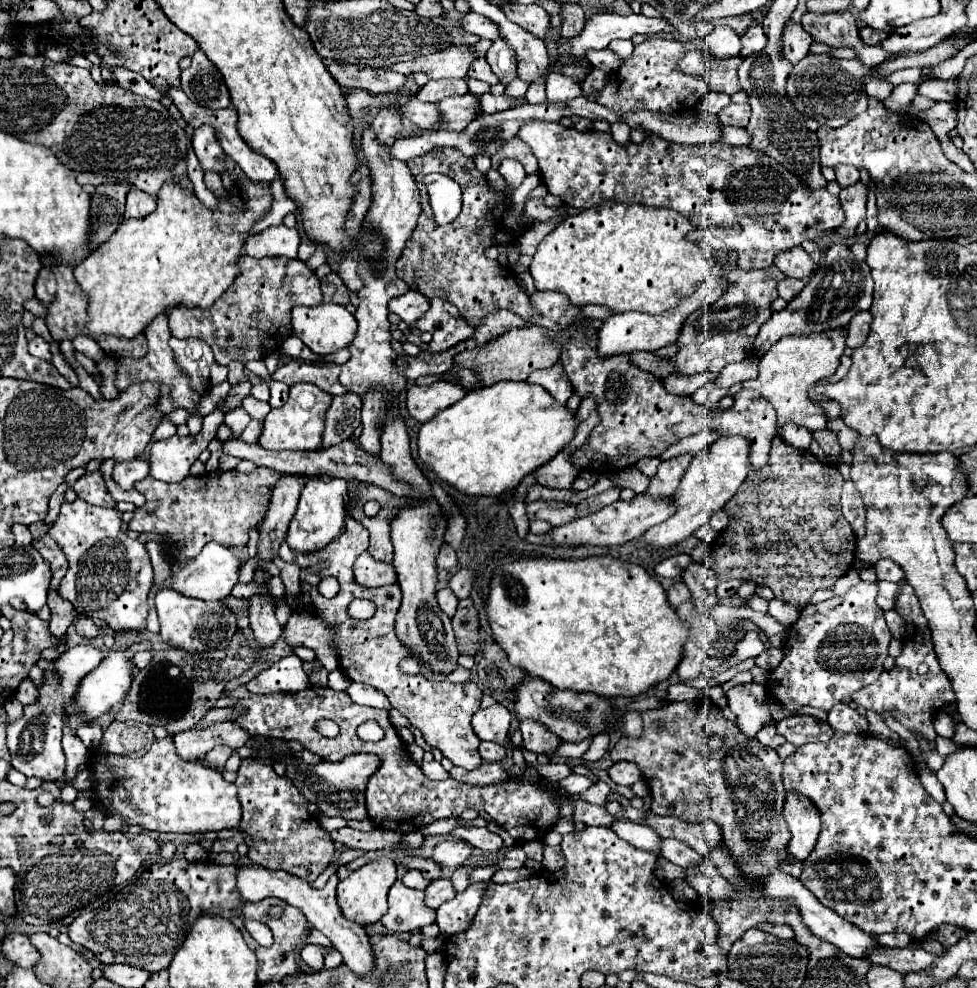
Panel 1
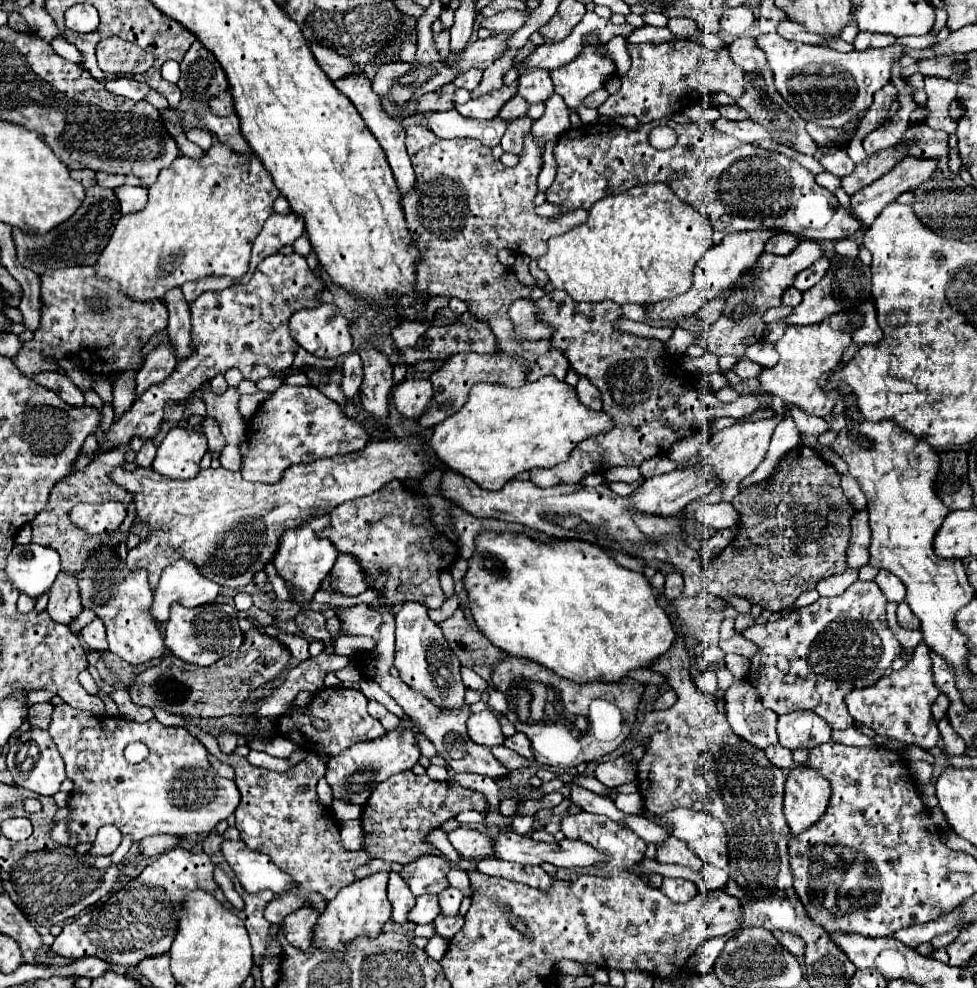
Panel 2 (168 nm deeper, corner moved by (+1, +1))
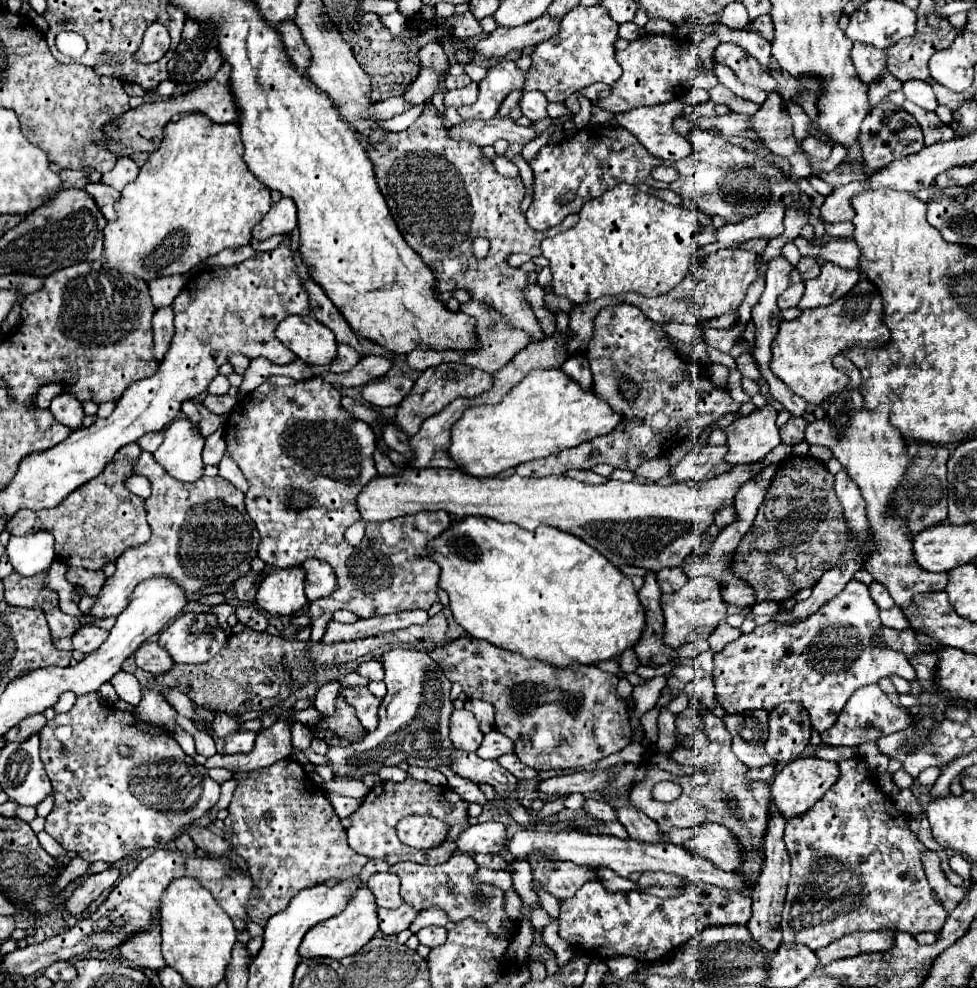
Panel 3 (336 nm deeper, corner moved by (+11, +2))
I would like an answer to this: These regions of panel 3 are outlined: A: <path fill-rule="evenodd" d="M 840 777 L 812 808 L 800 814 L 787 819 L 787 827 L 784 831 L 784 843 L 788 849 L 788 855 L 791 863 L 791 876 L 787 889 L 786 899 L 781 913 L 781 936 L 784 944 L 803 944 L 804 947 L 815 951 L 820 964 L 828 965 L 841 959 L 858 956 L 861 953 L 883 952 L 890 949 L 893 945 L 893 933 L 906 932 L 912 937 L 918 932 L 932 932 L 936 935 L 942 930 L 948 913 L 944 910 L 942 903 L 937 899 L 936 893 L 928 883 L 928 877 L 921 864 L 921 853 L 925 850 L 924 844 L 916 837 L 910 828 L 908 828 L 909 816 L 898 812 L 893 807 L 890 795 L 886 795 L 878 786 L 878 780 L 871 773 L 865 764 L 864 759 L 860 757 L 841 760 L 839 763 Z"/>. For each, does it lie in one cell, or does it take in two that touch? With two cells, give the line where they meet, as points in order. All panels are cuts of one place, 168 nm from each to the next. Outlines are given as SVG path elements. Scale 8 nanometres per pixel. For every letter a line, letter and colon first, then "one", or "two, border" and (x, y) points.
A: two, border (893, 932), (884, 928), (868, 931), (857, 930), (846, 933), (814, 950)

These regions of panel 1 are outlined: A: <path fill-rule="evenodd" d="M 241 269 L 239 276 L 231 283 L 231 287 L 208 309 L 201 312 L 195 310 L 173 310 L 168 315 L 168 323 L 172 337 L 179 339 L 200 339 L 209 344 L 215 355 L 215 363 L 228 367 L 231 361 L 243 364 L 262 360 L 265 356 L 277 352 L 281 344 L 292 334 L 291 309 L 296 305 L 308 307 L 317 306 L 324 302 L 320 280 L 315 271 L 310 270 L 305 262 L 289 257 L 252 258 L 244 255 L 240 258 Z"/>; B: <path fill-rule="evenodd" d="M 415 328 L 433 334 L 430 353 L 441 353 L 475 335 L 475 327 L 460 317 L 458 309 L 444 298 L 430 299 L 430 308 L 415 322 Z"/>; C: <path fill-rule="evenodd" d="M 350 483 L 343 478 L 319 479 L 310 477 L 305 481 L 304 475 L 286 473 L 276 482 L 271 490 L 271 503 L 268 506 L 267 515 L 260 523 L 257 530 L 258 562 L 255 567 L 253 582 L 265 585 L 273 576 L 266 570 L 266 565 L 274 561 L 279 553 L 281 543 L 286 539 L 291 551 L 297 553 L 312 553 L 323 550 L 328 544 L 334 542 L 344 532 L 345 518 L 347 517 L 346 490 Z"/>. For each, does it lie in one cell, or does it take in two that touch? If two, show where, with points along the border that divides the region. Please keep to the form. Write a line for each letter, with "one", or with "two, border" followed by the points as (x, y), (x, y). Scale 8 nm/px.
A: one
B: one
C: two, border (306, 481), (303, 484), (296, 509), (289, 522), (288, 530), (285, 534), (286, 538)

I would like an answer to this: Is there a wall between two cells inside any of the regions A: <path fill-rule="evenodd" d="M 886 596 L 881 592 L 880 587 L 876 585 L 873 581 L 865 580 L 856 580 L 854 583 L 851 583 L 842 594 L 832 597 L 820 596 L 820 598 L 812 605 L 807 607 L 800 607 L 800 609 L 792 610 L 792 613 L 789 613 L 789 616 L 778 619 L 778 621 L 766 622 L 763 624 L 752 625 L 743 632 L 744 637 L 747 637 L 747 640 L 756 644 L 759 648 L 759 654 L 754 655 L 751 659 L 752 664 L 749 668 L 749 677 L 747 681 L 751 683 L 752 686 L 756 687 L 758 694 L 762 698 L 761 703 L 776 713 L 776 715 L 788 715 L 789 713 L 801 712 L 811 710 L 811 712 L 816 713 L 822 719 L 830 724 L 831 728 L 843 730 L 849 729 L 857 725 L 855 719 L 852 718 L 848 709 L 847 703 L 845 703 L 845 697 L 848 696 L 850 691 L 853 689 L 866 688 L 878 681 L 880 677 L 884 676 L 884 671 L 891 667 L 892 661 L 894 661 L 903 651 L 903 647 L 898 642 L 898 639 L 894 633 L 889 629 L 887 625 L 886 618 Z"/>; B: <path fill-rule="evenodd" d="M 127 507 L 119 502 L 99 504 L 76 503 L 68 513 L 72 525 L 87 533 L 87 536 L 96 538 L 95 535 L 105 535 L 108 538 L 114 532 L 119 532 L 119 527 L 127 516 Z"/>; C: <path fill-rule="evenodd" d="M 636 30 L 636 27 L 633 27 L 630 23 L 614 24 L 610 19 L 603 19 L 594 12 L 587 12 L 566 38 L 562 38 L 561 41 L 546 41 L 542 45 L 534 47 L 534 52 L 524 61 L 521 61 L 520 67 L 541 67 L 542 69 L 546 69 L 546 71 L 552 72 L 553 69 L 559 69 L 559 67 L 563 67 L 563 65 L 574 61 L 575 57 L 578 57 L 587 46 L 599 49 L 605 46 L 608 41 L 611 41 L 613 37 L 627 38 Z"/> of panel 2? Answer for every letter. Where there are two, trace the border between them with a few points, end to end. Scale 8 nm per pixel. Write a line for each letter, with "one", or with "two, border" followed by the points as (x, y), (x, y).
A: one
B: one
C: one

